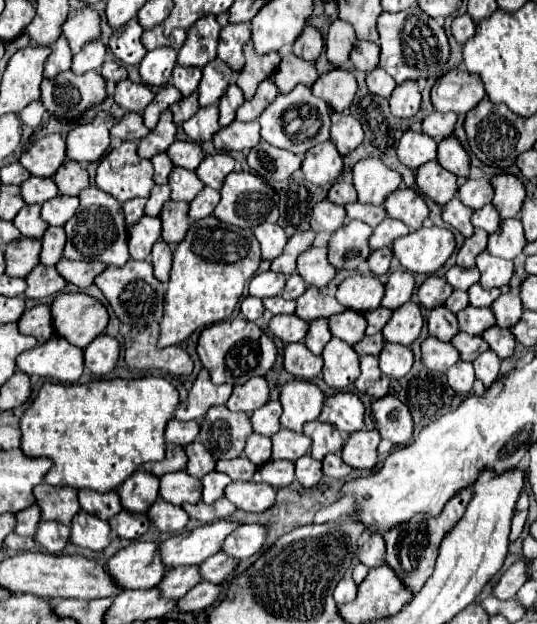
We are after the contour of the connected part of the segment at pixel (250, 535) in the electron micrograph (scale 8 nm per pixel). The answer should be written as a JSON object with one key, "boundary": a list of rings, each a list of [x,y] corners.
{"boundary":[[[245,524],[245,526],[239,526],[239,530],[231,532],[223,540],[221,550],[227,556],[235,558],[235,560],[249,558],[249,556],[253,556],[255,552],[259,552],[263,548],[265,538],[267,538],[267,532],[269,532],[269,528],[267,526],[261,526],[261,524]]]}

